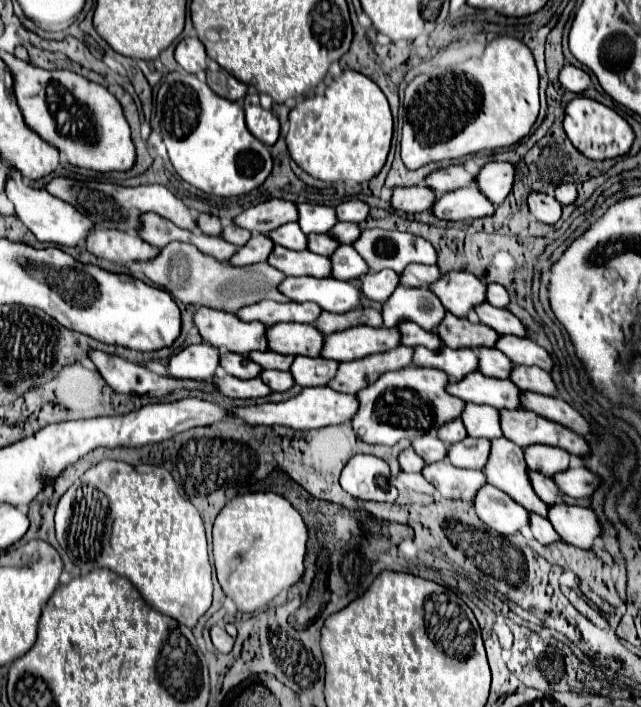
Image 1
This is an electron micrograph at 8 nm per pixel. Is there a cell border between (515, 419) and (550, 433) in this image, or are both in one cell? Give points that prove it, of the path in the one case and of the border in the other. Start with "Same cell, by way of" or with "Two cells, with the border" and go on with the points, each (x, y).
Same cell, by way of (540, 433)

